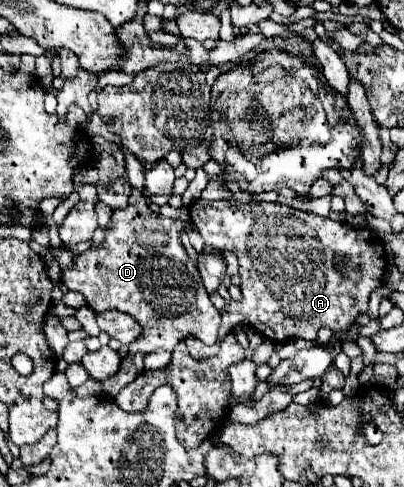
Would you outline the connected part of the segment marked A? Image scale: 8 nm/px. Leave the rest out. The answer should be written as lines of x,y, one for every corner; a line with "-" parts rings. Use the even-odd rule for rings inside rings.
234,200
204,206
198,202
190,208
190,218
206,240
204,252
230,250
238,256
242,270
242,300
228,302
226,310
222,310
217,343
206,346
196,338
186,340
190,356
198,360
217,353
226,334
238,324
262,332
272,342
290,338
316,340
322,326
348,330
358,316
368,312
370,294
382,286
388,266
384,244
374,230
354,230
348,224
290,206
266,202
236,204
-
334,252
346,254
346,276
334,270

